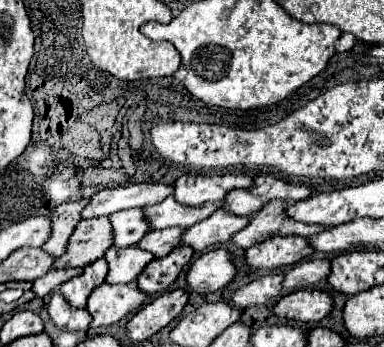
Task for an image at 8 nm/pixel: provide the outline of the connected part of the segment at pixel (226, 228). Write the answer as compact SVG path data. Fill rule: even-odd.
M218 209L208 219L186 229L180 237L180 243L192 247L194 251L204 251L212 245L226 243L236 231L246 227L246 221L248 217L236 217L236 215L224 213L224 209Z

